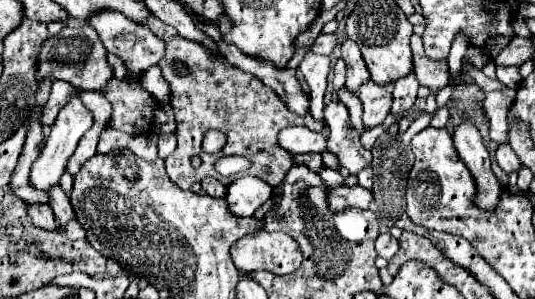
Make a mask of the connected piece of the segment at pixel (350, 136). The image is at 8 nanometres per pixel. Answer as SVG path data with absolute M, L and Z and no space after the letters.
M330 101L324 109L324 119L330 129L326 149L338 157L344 169L348 169L352 175L358 175L360 169L370 165L372 155L362 147L358 131L352 129L346 105L340 101Z

